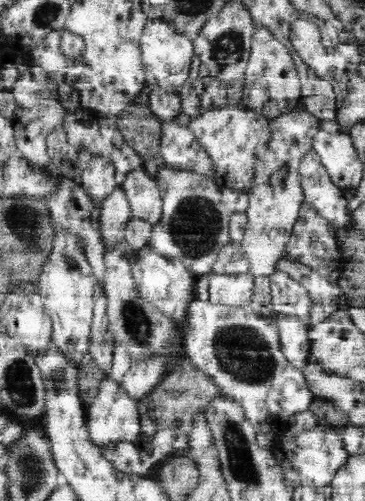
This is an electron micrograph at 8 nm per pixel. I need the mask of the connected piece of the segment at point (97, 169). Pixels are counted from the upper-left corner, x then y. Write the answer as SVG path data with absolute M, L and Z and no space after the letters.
M104 156L90 158L87 168L79 182L82 189L92 200L103 201L119 187L116 171L111 160Z

